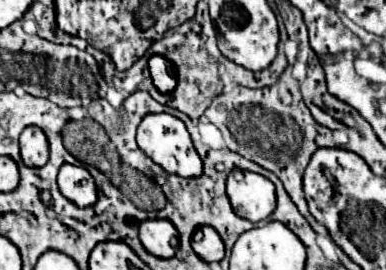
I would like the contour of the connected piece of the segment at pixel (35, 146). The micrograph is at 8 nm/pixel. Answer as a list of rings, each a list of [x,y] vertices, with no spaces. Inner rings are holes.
[[[36,126],[24,128],[20,134],[20,154],[26,166],[44,166],[48,162],[46,134]]]

